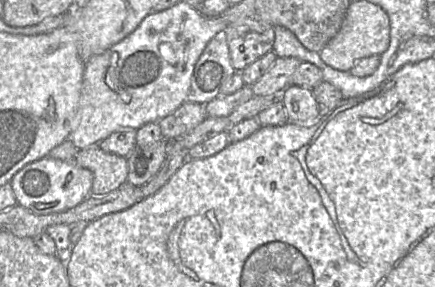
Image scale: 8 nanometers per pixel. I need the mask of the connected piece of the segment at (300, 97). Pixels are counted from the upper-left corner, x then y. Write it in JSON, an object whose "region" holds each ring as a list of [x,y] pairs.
{"region":[[[289,85],[281,93],[288,122],[312,126],[320,118],[320,109],[311,89]]]}

